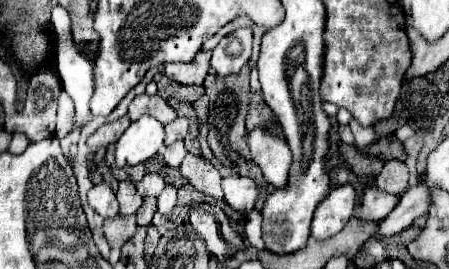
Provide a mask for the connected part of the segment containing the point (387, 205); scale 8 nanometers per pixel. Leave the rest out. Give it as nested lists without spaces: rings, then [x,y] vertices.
[[[369,186],[363,192],[363,202],[355,214],[361,216],[363,220],[381,220],[397,206],[397,202],[399,202],[399,196],[379,192],[375,186]]]

